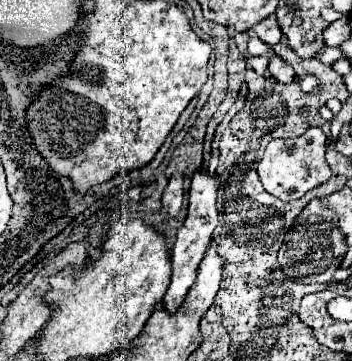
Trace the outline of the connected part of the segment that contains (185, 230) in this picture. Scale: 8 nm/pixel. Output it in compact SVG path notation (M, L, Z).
M197 171L191 179L191 189L189 189L189 209L187 209L187 219L185 223L181 225L179 233L177 233L177 241L171 249L171 259L173 259L173 275L171 275L171 285L165 293L165 299L163 299L163 307L169 311L169 313L175 313L175 309L181 307L189 287L195 283L195 277L197 277L197 267L211 243L211 235L213 235L213 229L217 227L217 189L219 189L219 179L215 175L207 175L207 173L201 173Z

